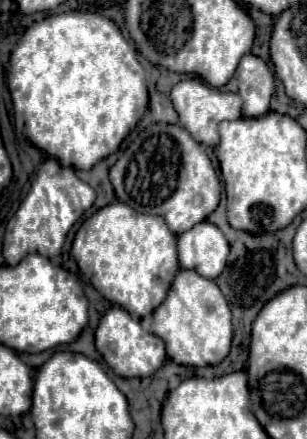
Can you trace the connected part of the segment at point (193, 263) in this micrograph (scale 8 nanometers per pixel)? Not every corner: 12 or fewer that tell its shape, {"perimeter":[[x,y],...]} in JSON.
{"perimeter":[[212,223],[178,237],[182,269],[216,279],[228,241]]}

